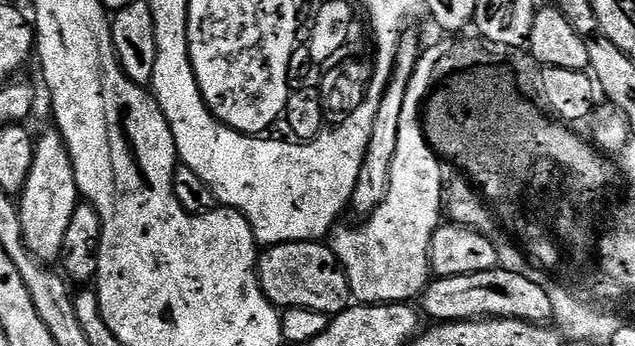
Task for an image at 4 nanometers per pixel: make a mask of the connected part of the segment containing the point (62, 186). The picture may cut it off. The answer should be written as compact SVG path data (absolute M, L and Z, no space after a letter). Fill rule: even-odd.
M59 131L44 133L35 138L34 144L34 163L26 179L26 187L18 197L22 235L26 247L35 257L45 263L56 263L61 260L60 252L66 243L66 230L70 227L70 219L74 219L74 211L81 195L76 186L70 151L63 134Z

